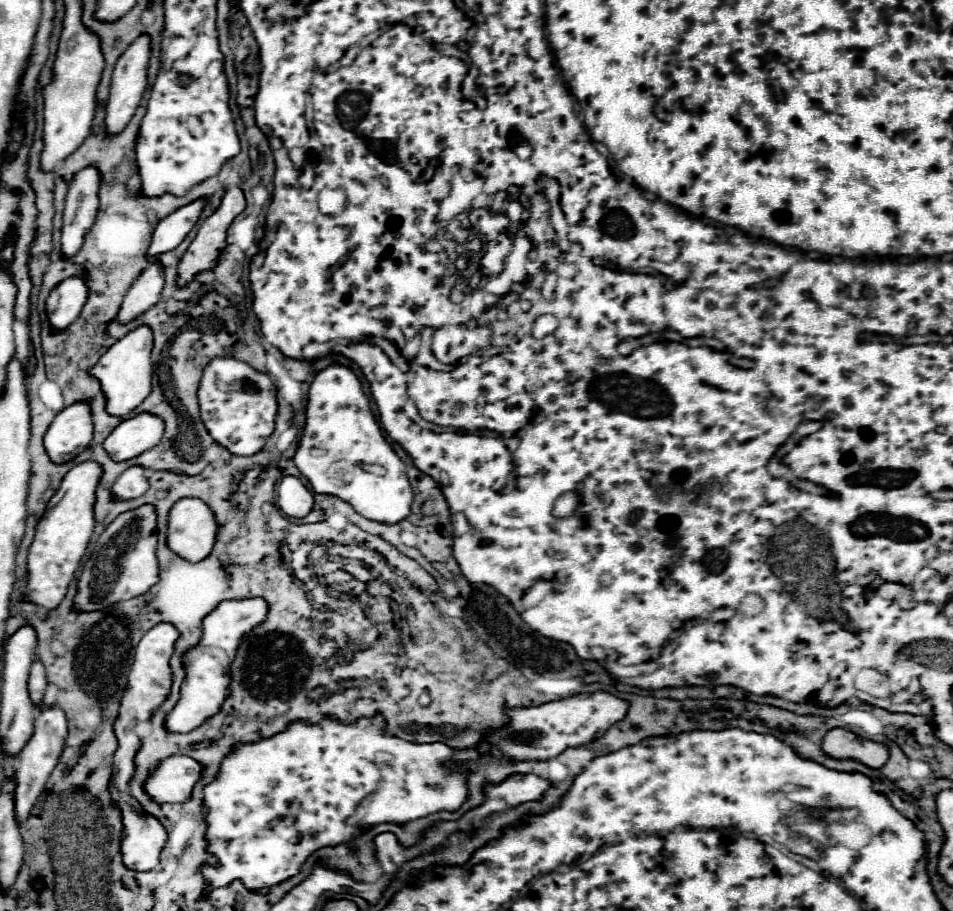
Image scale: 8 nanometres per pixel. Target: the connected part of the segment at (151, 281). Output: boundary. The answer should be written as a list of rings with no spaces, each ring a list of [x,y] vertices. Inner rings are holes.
[[[154,260],[148,264],[146,270],[142,270],[142,276],[138,276],[138,280],[134,280],[130,290],[126,292],[118,320],[130,322],[142,312],[146,312],[152,304],[158,302],[162,286],[164,286],[164,268],[158,260]]]

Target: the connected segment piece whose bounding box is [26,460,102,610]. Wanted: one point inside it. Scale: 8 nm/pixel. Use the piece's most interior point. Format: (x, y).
(62, 535)

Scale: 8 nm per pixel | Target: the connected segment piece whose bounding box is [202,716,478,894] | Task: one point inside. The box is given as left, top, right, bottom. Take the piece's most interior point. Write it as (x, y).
(274, 802)

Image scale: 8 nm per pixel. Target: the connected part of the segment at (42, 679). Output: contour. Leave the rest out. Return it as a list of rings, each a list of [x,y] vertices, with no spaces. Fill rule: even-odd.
[[[34,660],[32,668],[30,668],[30,680],[28,680],[28,690],[30,690],[30,698],[34,704],[38,704],[44,698],[48,686],[48,678],[46,678],[46,668],[40,660]]]

